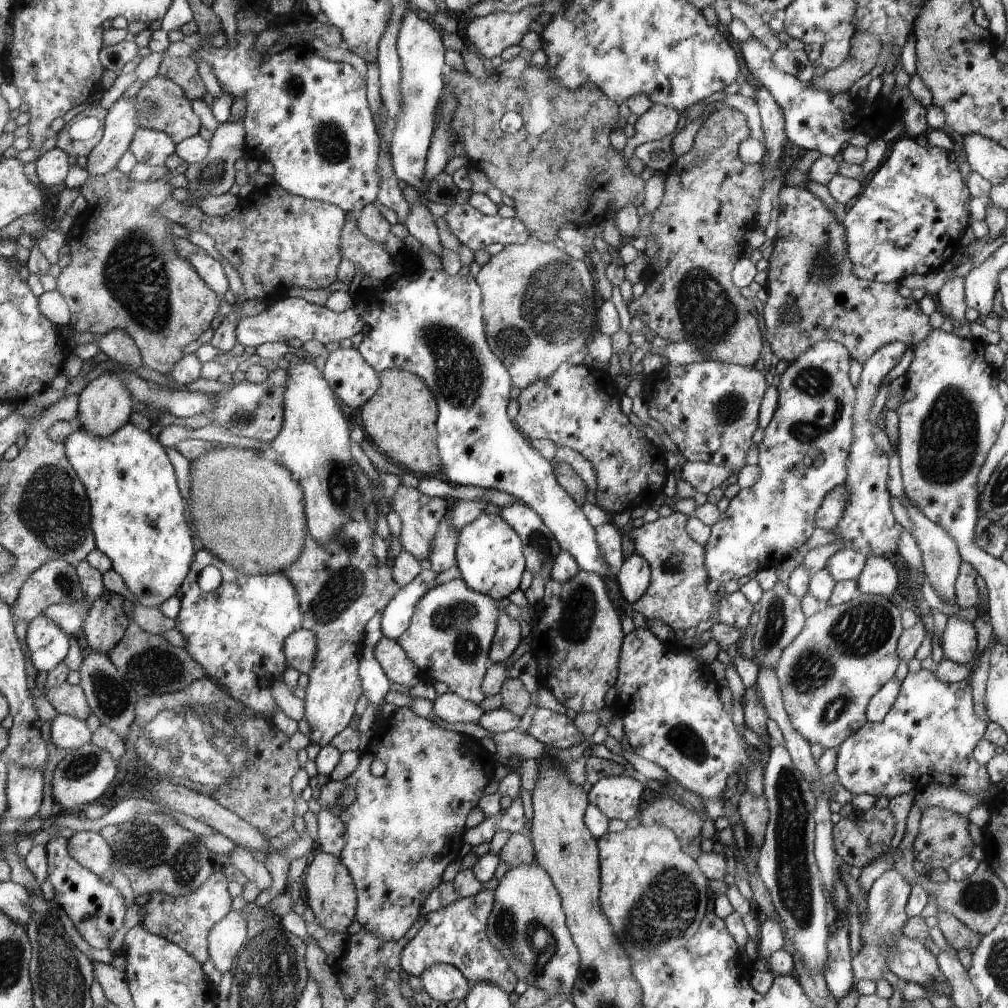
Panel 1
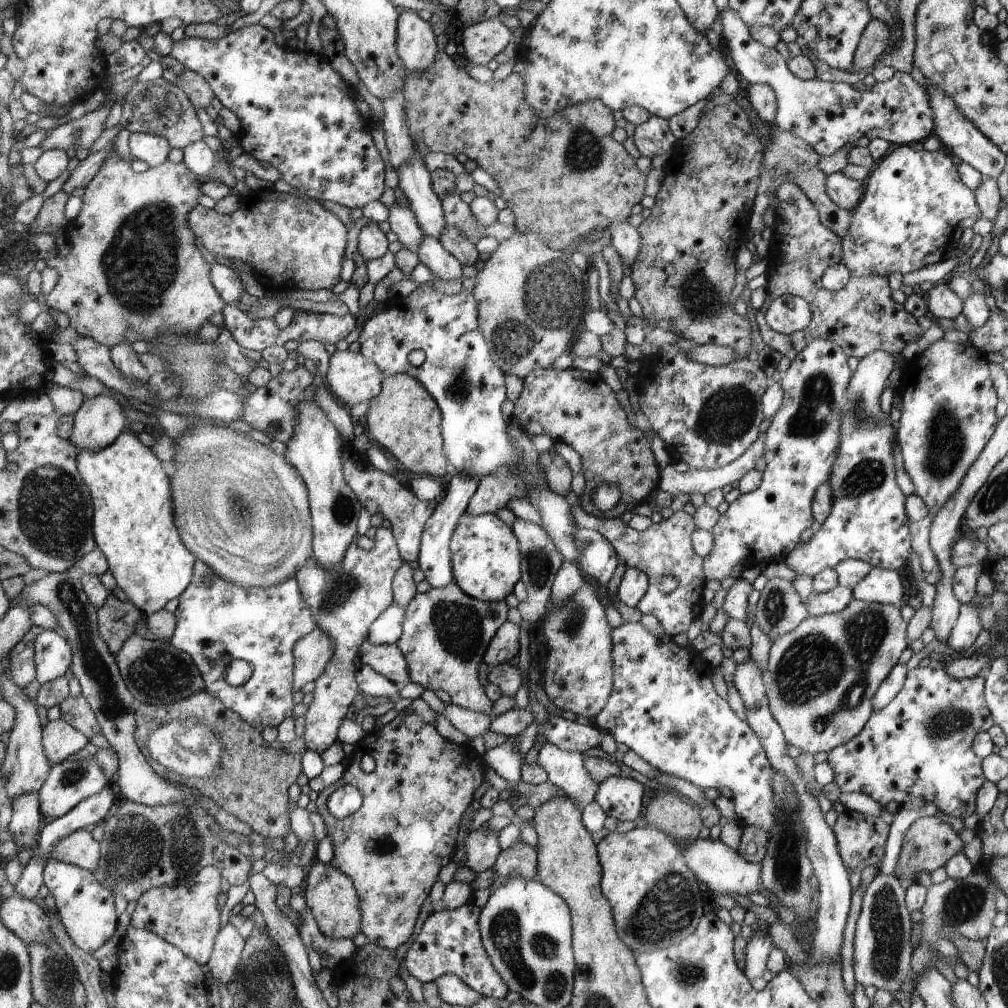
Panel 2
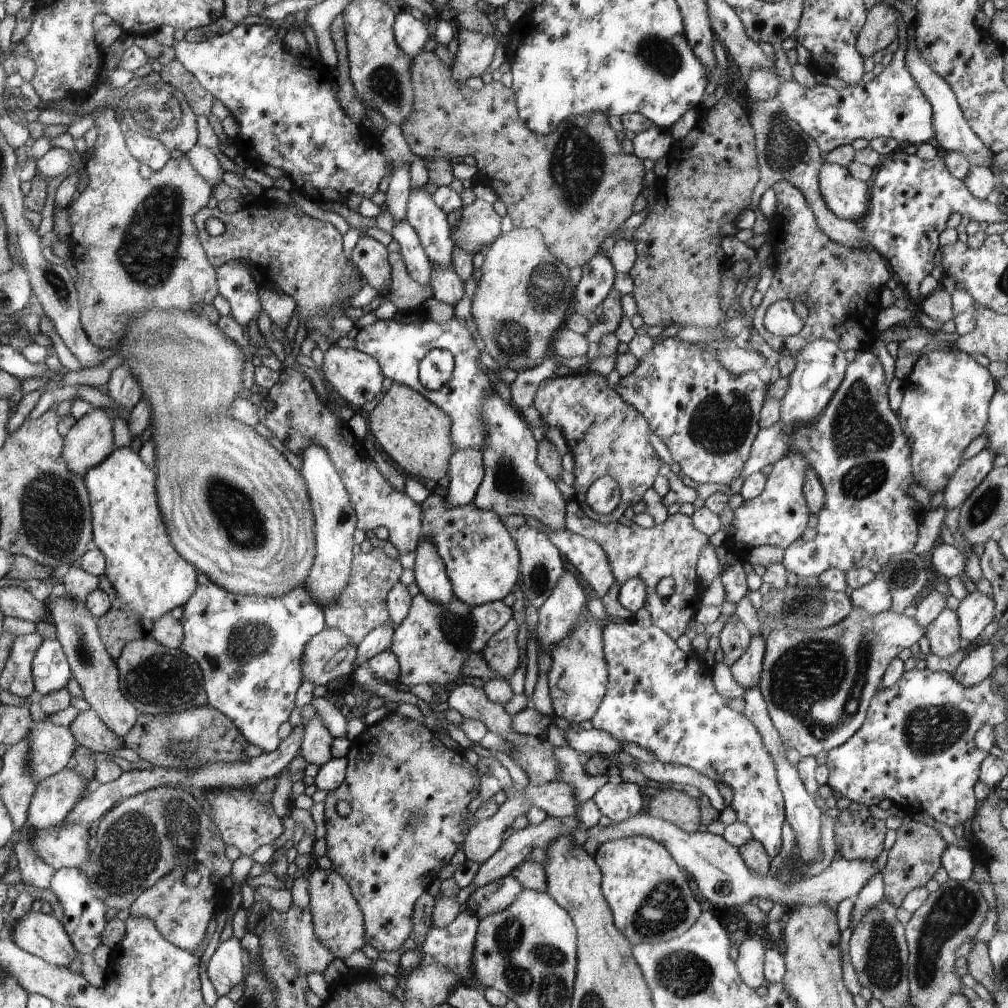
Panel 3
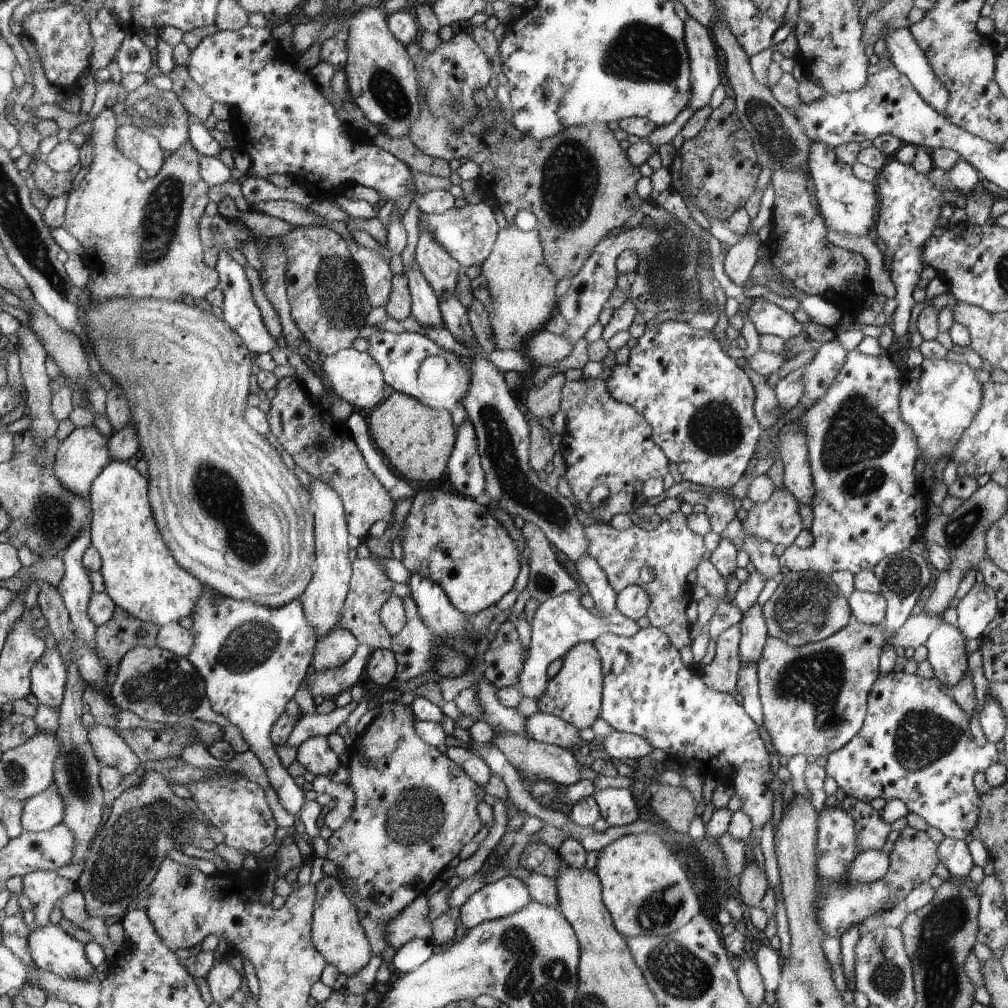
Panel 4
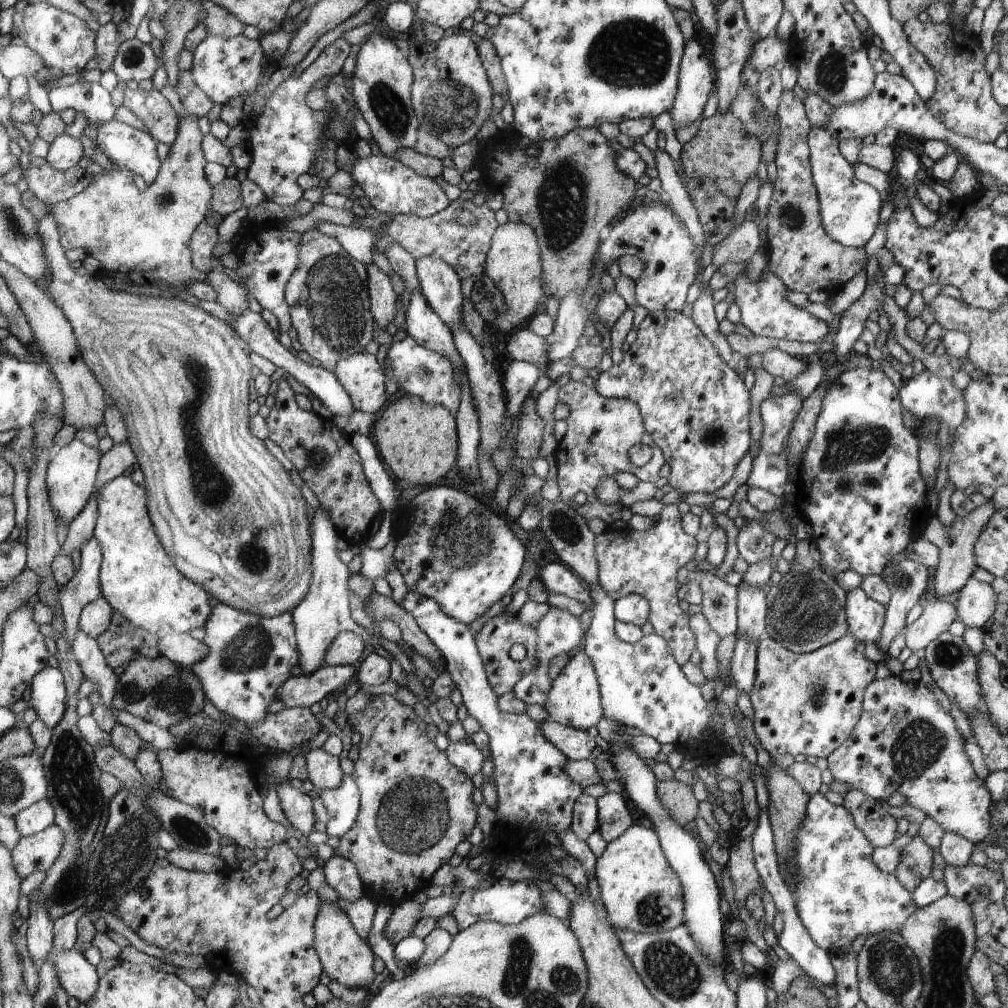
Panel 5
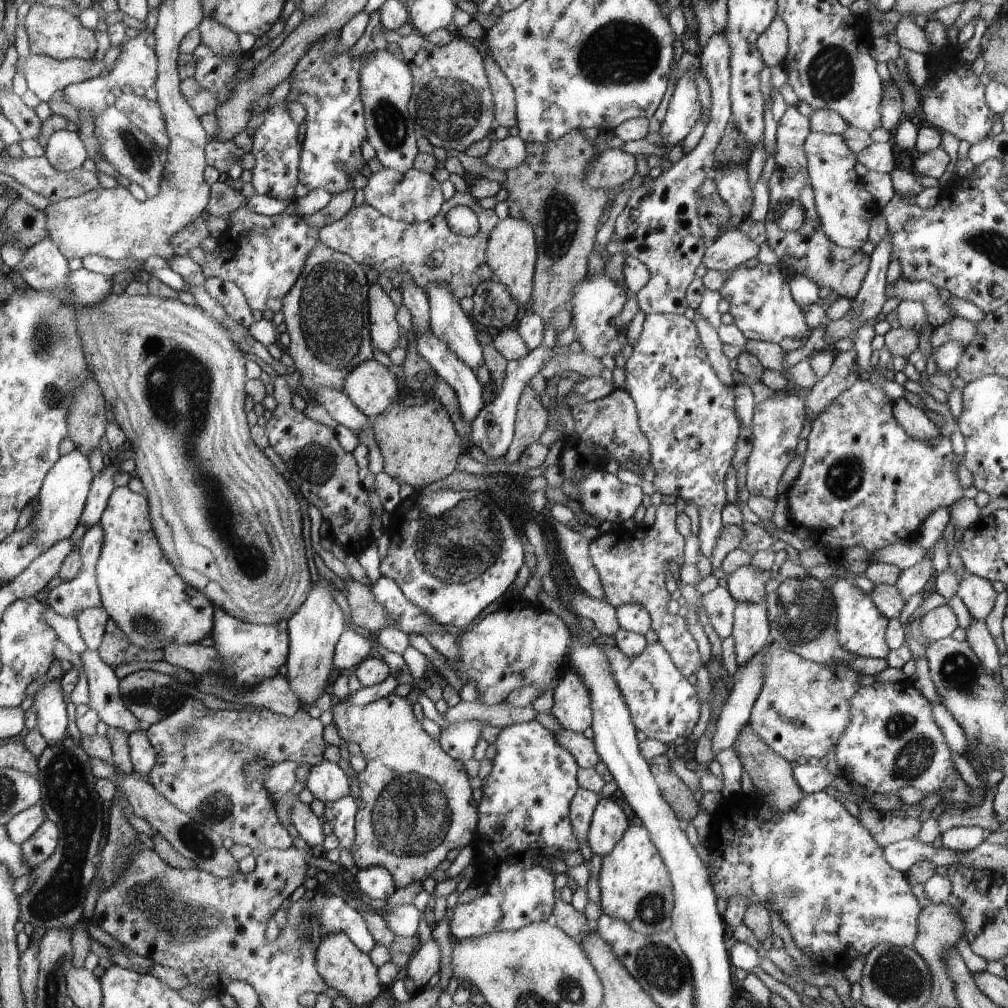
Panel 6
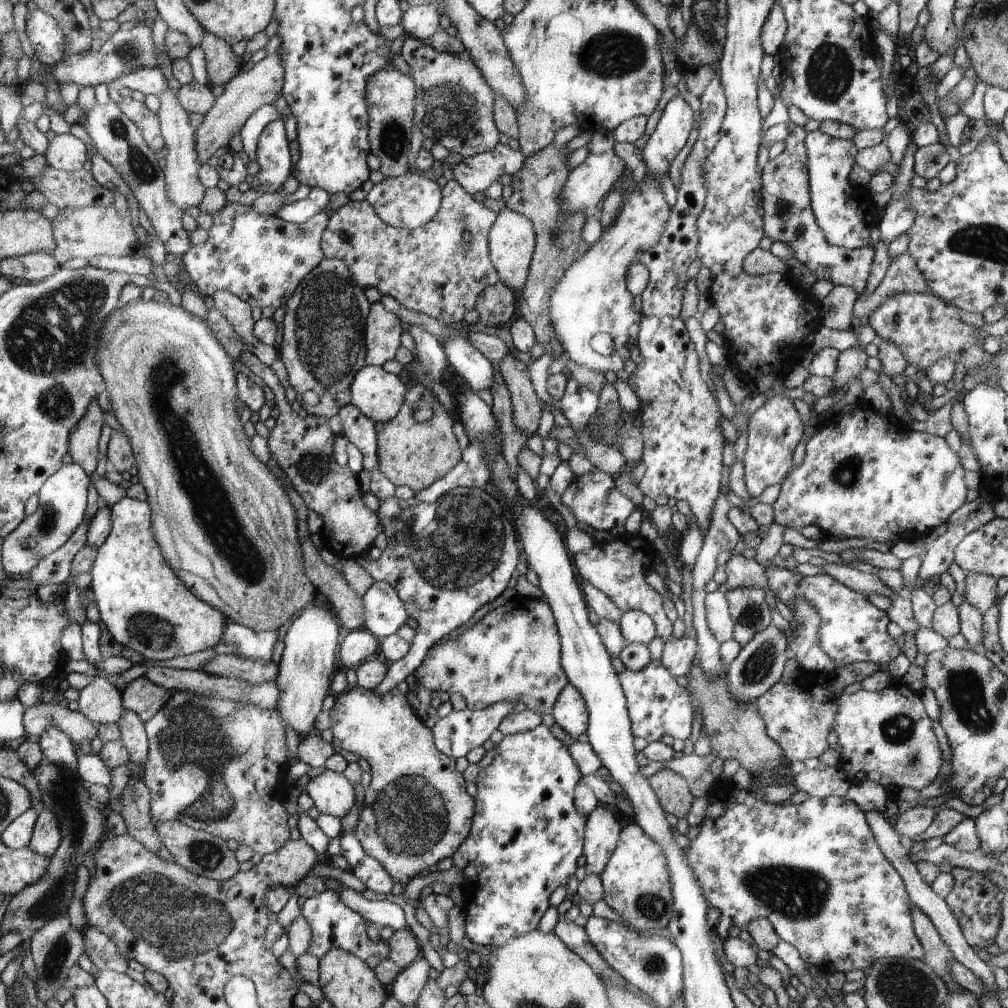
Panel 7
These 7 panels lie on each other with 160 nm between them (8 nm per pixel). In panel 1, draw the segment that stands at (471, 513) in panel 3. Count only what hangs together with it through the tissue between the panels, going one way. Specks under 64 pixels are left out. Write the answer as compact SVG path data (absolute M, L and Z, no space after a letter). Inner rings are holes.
M482 513L476 520L465 524L457 536L455 561L461 579L476 592L500 601L508 598L520 586L524 568L524 541L521 535L500 515Z

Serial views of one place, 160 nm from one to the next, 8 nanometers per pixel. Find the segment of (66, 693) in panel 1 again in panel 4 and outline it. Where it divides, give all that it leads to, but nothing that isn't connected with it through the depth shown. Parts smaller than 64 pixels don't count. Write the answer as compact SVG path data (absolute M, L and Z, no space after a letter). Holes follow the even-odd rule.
M95 724L88 731L93 752L103 766L116 768L122 776L131 775L140 768L141 760L124 742L118 730Z

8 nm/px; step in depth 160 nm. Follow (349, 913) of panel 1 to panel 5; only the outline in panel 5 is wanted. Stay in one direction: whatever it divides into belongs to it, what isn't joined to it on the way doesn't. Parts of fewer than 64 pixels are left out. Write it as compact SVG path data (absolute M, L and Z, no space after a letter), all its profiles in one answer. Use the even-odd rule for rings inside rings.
M338 901L322 904L321 912L318 912L314 948L317 948L317 956L331 982L348 988L370 989L375 976L372 946L362 940L348 914L338 906Z

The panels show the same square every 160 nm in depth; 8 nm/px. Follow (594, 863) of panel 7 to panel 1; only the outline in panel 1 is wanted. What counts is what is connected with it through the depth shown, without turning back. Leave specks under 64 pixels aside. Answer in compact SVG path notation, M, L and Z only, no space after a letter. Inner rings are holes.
M605 776L588 787L593 805L609 818L627 822L640 810L640 796L644 786L630 776Z

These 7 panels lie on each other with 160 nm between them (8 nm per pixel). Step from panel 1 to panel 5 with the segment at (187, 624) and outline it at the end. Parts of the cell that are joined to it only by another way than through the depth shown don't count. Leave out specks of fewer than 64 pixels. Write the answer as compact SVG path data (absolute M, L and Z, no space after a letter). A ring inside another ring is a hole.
M219 603L212 609L212 615L206 620L204 627L206 636L202 642L206 644L208 654L198 660L191 671L201 682L206 699L224 715L232 716L246 724L266 720L266 708L271 705L270 702L276 700L276 690L292 677L292 668L298 667L301 662L292 612L265 618ZM286 778L286 782L276 786L276 792L282 811L291 827L306 836L315 831L316 822L312 798L304 794L302 790L293 788L289 778Z

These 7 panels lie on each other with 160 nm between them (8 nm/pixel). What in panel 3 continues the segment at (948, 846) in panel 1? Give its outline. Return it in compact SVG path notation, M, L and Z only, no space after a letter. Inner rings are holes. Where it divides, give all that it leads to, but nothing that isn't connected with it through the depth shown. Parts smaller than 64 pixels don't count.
M906 819L897 829L896 842L889 848L888 860L880 872L883 874L885 900L901 907L906 895L915 888L924 887L941 866L941 856L949 844L933 827Z

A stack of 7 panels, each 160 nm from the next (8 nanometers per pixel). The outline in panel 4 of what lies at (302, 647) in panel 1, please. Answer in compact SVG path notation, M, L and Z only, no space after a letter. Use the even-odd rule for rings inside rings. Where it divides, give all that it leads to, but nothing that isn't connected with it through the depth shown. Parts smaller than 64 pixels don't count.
M337 628L322 639L317 639L312 664L316 671L338 668L352 658L360 641L349 631Z

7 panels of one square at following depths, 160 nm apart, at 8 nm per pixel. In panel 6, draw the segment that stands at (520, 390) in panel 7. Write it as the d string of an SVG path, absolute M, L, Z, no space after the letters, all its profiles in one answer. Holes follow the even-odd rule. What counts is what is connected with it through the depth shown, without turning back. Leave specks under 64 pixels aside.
M529 385L526 386L518 404L513 442L505 455L506 465L521 459L522 452L542 436L548 420L550 414L542 406L538 394Z

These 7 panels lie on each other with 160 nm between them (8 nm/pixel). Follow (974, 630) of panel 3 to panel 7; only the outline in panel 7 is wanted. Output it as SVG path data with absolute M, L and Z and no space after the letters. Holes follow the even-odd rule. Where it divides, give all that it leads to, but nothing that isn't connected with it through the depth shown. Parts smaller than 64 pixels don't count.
M970 572L966 574L966 589L964 601L972 604L982 615L984 615L994 604L997 604L999 596L996 593L997 579Z

